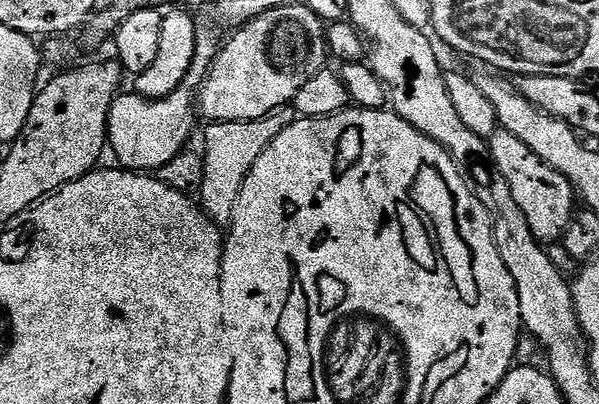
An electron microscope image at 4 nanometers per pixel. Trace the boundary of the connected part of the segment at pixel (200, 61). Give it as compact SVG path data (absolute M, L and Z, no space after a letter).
M203 23L197 24L197 51L193 55L193 67L189 67L189 75L173 91L173 95L162 97L156 101L150 101L148 97L141 97L134 91L124 92L115 98L108 115L107 145L110 152L115 152L115 157L120 166L132 171L157 171L169 163L179 153L188 148L187 140L191 137L191 132L195 129L195 119L197 120L197 94L207 78L207 72L211 69L213 59L221 48L221 36L215 29L206 29Z

